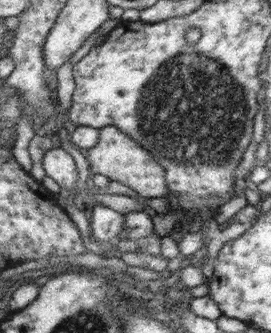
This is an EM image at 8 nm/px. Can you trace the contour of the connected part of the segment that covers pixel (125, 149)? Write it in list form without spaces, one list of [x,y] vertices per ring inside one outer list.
[[[105,126],[98,129],[95,145],[87,150],[88,171],[90,175],[99,174],[108,181],[122,183],[143,198],[157,198],[165,196],[167,188],[166,171],[163,165],[153,158],[153,154],[143,149],[138,142],[127,136],[117,126]]]

